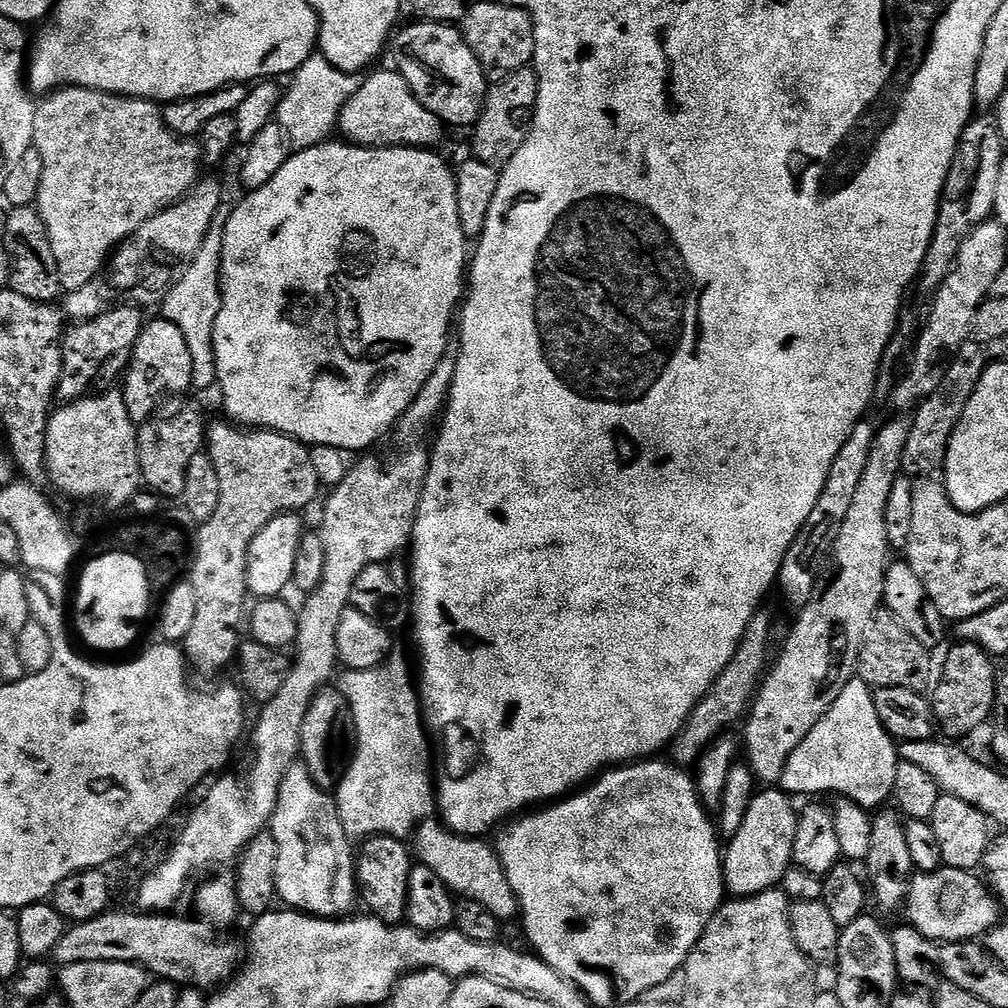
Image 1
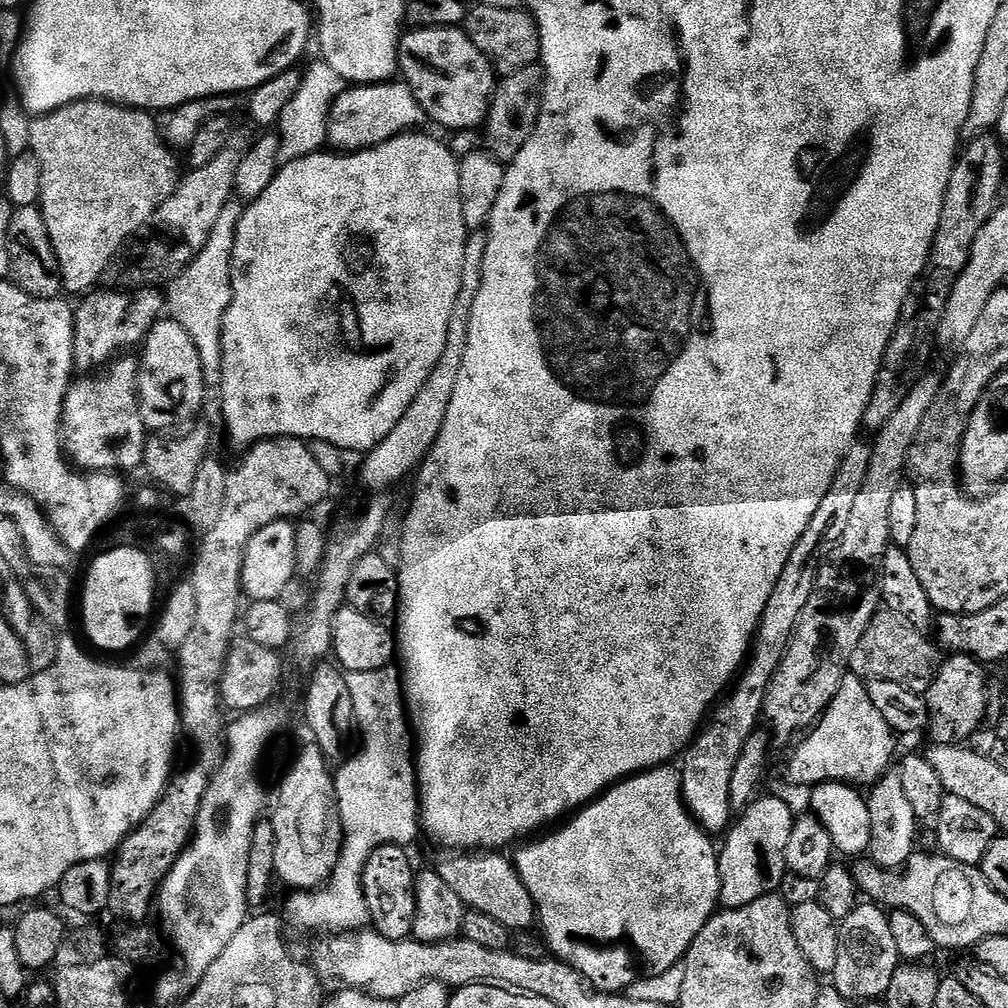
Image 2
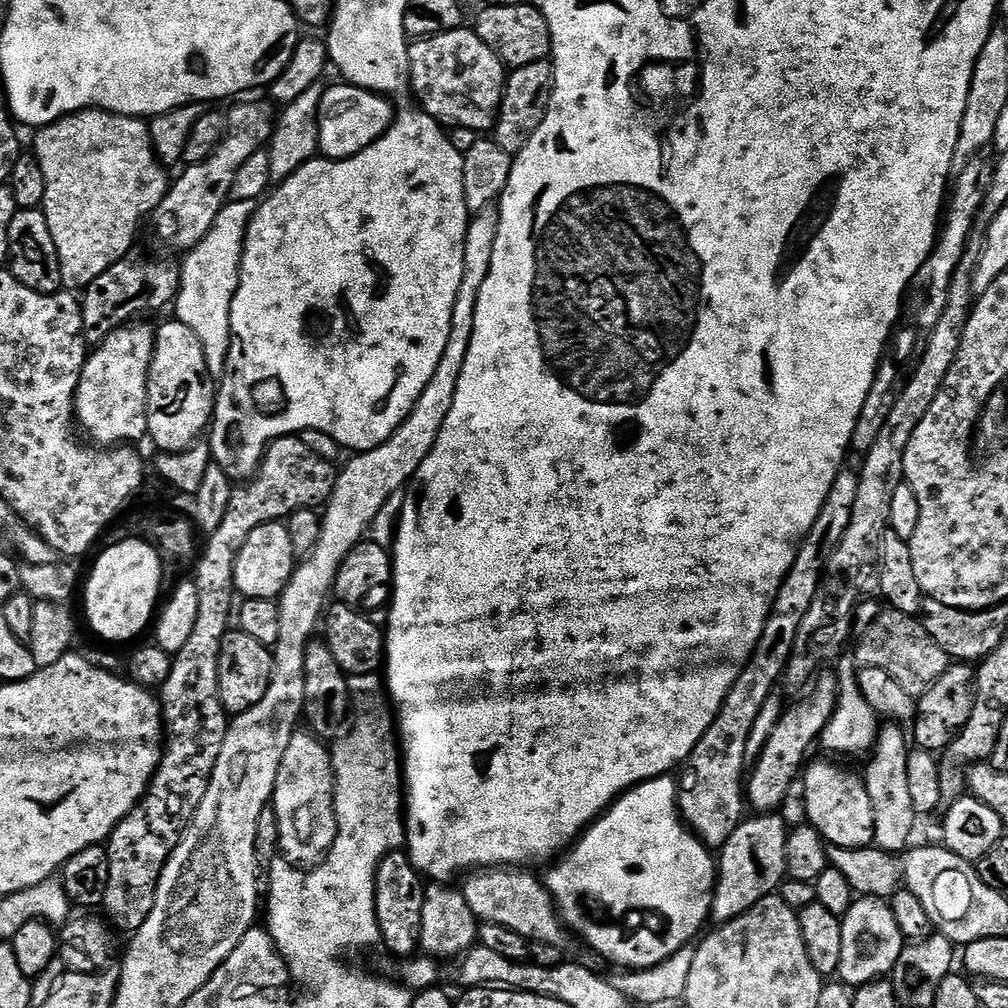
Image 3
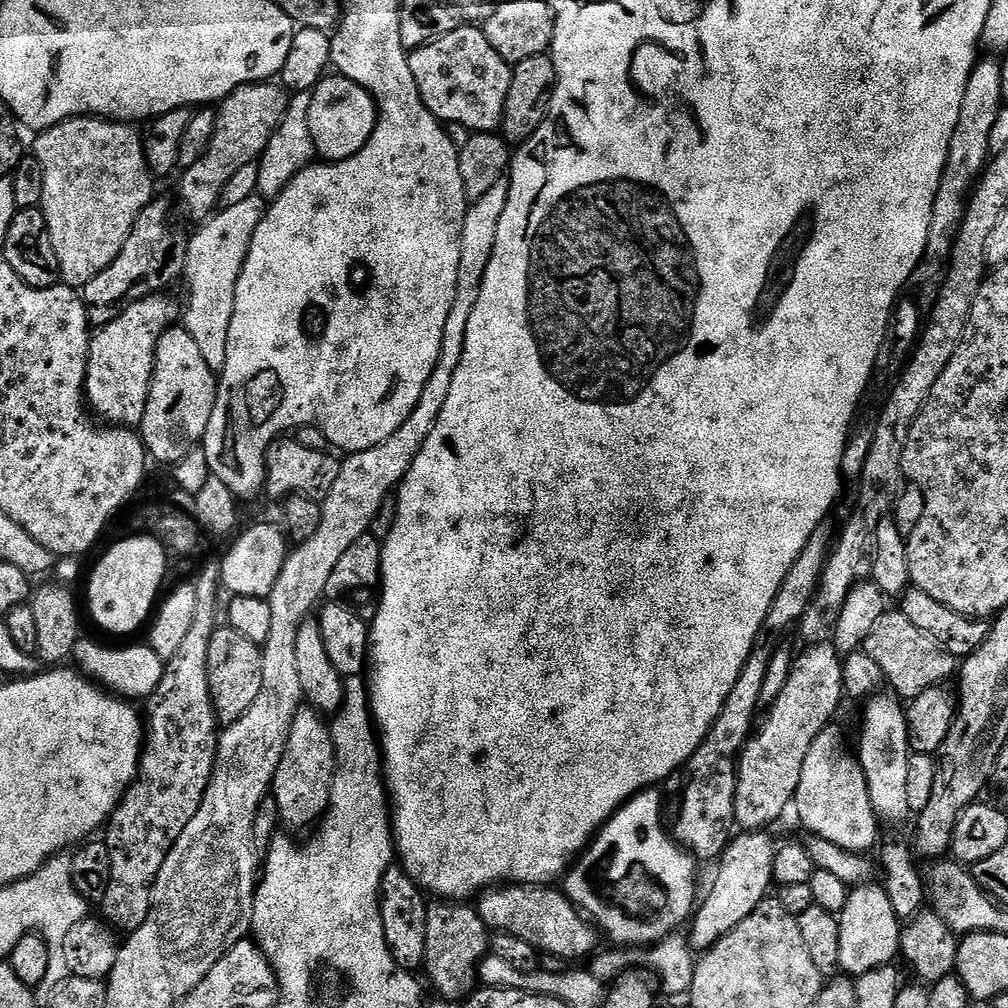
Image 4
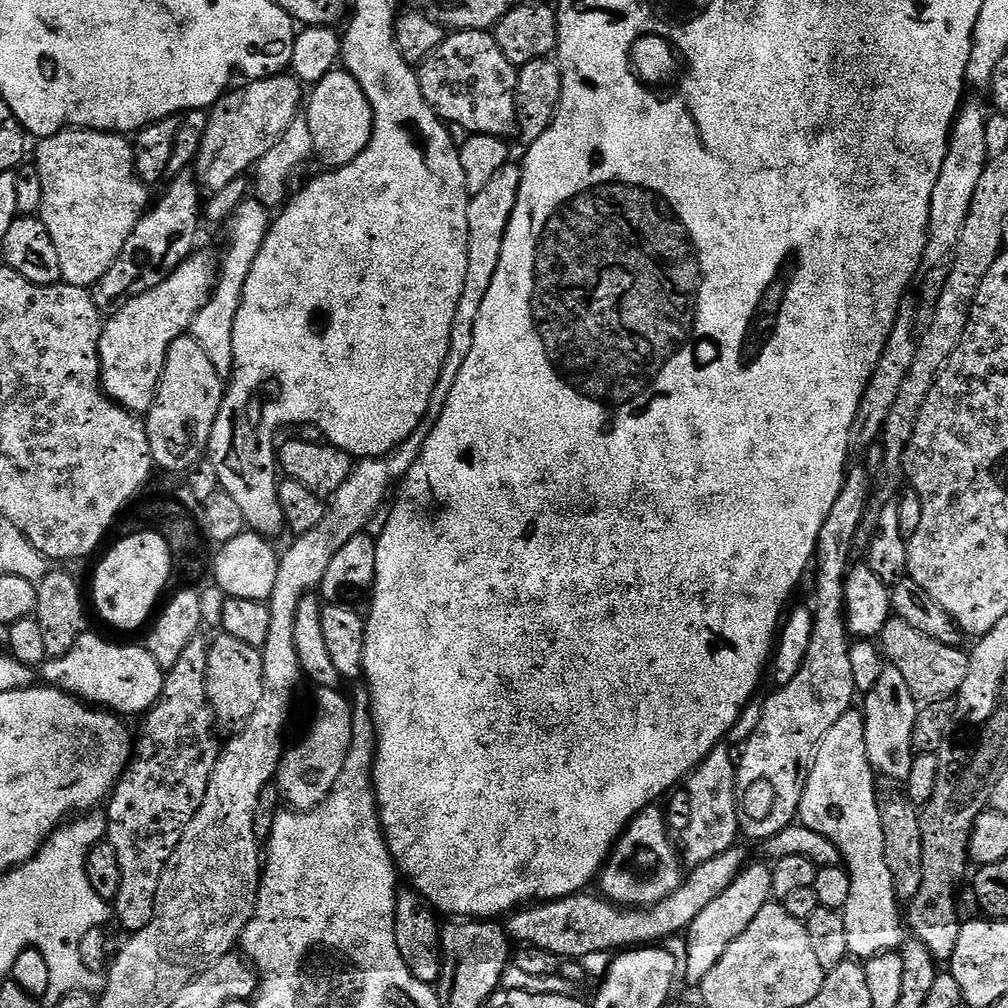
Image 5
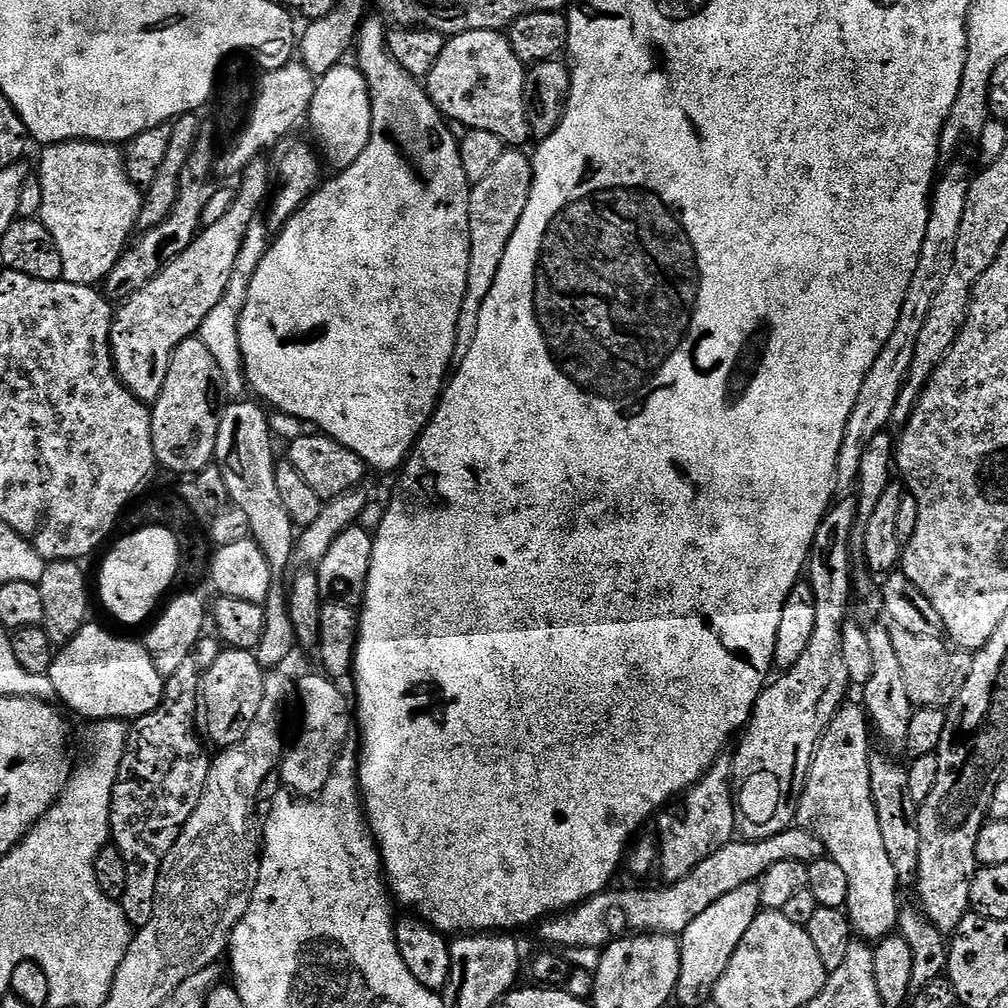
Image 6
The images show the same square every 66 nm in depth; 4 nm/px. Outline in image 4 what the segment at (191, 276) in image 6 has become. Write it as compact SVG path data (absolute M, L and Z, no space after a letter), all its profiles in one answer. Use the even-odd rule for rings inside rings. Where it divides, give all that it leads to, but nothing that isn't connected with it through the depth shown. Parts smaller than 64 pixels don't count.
M168 294L147 296L145 300L126 306L121 316L93 335L88 348L88 378L84 391L91 411L101 421L112 426L139 426L142 423L156 369L156 347L181 316L181 305L176 305Z

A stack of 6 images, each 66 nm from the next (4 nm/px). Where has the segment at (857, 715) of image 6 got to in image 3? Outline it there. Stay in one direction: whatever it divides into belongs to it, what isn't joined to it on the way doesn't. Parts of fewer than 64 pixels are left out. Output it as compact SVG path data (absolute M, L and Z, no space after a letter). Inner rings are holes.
M814 760L802 776L807 823L819 830L833 848L869 847L874 841L874 810L870 810L870 794L866 794L863 779L828 760ZM865 896L853 899L850 910L841 919L842 962L838 980L841 985L855 990L864 984L885 979L898 962L898 954L906 946L902 930L898 930L898 918L894 918L892 905L879 896Z

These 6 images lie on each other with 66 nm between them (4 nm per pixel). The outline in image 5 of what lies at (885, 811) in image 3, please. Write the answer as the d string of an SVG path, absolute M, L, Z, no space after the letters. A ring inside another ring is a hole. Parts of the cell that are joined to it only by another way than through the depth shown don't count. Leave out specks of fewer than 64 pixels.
M891 666L881 667L874 686L863 697L864 729L866 730L866 754L877 777L907 781L914 759L912 735L918 711L918 701L906 686L902 674Z

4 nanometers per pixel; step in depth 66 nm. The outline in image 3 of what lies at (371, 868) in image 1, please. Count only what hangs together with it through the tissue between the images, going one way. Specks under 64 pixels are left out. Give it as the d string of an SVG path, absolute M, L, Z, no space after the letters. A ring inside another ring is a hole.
M397 850L380 860L376 871L376 913L378 930L383 947L388 947L399 958L417 955L422 934L422 906L424 905L425 881L422 879L407 851Z

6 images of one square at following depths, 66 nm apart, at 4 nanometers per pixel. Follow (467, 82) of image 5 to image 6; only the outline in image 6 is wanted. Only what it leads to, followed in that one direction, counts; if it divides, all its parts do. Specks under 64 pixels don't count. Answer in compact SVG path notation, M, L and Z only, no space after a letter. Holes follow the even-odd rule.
M470 30L445 39L442 54L438 54L438 62L434 62L426 77L426 91L440 115L453 125L489 132L508 146L524 146L520 144L530 140L524 110L525 71L526 65L514 54L503 31Z

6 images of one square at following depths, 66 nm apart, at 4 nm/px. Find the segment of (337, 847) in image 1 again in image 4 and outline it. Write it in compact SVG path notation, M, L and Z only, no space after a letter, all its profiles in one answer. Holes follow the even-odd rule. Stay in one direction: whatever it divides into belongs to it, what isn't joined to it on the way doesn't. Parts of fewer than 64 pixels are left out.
M301 706L298 714L294 714L286 754L282 754L282 762L274 774L270 789L270 795L278 802L280 823L285 829L308 828L312 823L313 827L323 817L328 810L335 773L336 747L329 721L317 709Z

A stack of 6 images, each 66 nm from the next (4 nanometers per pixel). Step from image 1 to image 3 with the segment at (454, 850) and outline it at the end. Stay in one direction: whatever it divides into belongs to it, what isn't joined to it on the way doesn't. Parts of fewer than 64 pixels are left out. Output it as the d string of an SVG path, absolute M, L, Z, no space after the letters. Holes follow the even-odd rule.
M505 866L471 873L462 885L466 906L474 910L480 924L506 926L506 930L522 934L522 938L533 945L549 944L552 948L560 948L570 939L570 933L556 911L556 902L548 892L548 887L539 875L536 877L532 872L535 871L520 866Z

